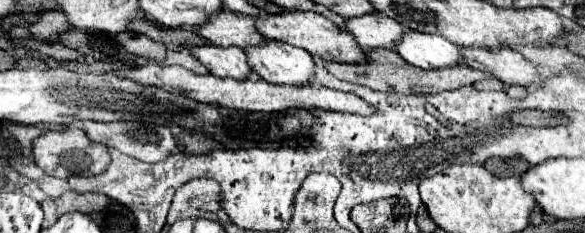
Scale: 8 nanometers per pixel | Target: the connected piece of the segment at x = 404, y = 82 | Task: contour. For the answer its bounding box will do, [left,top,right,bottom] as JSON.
[326,50,492,94]

